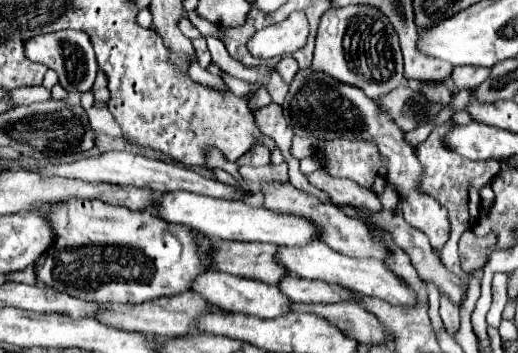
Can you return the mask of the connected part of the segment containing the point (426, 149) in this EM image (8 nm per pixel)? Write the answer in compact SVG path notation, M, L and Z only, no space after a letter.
M437 126L425 142L417 144L417 158L425 168L423 182L421 182L423 190L427 194L431 194L435 200L439 200L449 212L451 236L441 250L441 260L447 266L447 270L453 270L455 276L459 276L463 280L463 290L465 290L463 300L465 300L465 296L467 296L467 274L461 270L461 262L459 262L459 254L457 254L457 240L479 218L479 200L481 200L479 188L481 186L475 186L475 184L487 184L499 172L499 162L497 160L471 162L469 158L461 158L459 154L453 154L449 148L443 146L443 136L445 136L447 130L451 130L451 126Z

